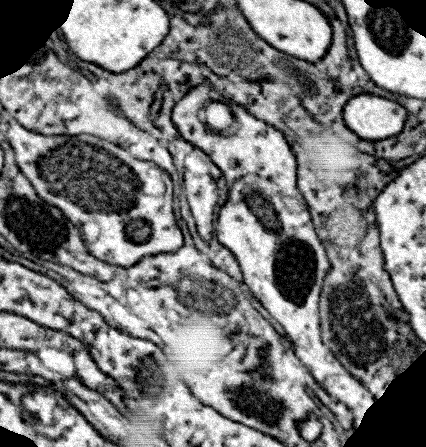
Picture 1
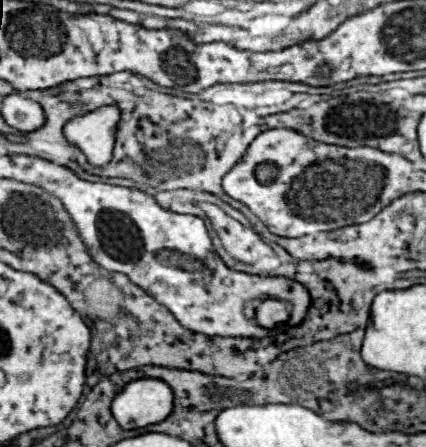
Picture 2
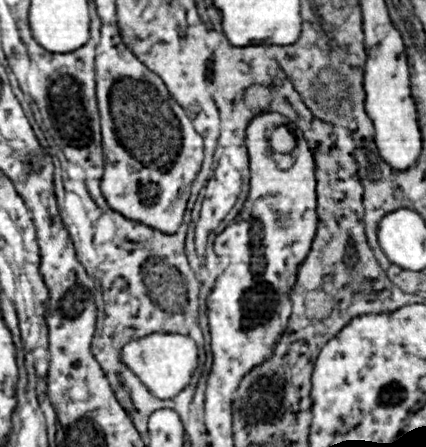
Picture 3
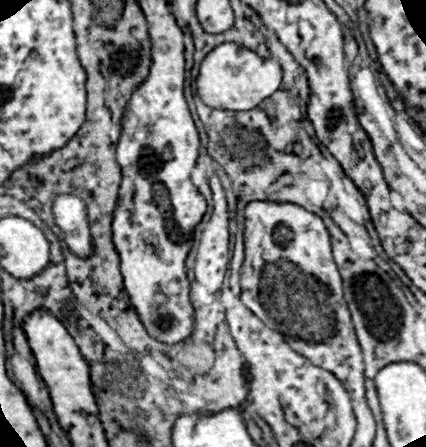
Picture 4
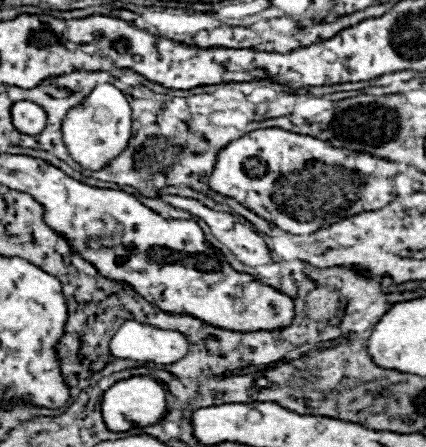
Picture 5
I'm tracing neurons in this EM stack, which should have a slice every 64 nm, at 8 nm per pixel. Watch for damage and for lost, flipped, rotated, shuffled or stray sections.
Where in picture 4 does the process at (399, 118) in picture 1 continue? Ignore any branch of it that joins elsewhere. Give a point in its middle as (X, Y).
(21, 249)

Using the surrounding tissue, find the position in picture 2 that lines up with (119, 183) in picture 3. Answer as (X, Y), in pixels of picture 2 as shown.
(280, 146)

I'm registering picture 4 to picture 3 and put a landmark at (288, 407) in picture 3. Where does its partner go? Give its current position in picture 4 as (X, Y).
(101, 61)

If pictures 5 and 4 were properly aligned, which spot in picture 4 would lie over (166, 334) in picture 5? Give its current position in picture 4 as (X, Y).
(94, 237)

